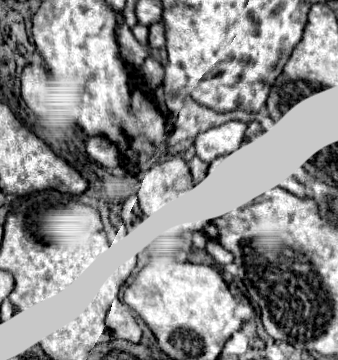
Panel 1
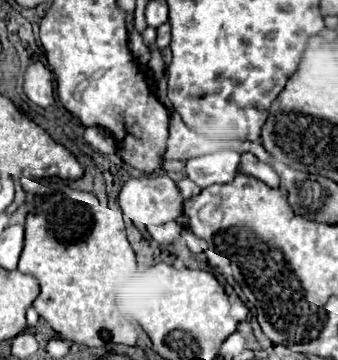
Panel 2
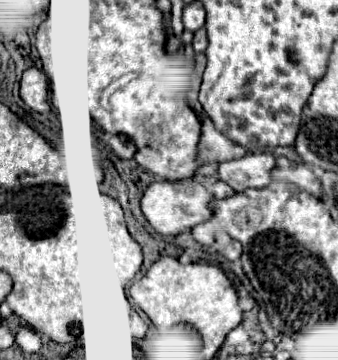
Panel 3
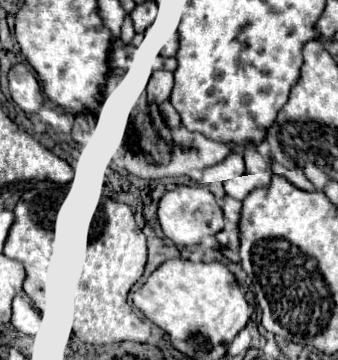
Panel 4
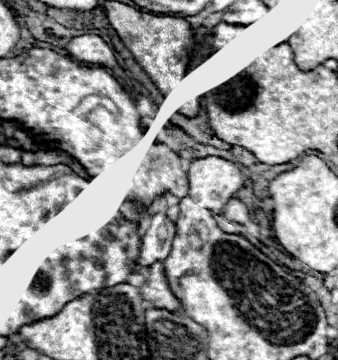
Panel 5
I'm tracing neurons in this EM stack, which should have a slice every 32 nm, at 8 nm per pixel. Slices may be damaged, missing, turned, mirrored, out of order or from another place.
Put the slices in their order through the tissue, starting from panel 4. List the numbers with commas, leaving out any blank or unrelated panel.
4, 1, 2, 3, 5

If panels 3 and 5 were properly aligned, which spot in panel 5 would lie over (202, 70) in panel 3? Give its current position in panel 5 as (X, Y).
(37, 161)

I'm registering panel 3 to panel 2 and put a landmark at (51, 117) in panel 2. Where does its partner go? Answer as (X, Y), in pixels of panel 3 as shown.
(48, 124)

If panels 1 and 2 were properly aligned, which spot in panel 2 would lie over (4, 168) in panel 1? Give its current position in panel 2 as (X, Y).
(3, 155)

